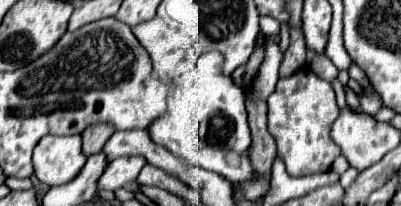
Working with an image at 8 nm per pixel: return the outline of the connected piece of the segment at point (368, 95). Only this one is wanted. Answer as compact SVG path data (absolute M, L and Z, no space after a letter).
M370 85L370 89L364 89L364 91L362 91L362 95L360 95L360 107L362 107L364 111L368 111L368 113L378 113L378 111L384 107L382 97L374 91L372 85Z

